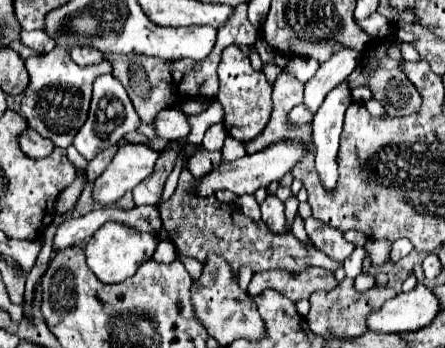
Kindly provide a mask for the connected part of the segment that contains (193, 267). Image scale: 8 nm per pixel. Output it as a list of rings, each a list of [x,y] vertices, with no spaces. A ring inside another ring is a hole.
[[[178,252],[177,256],[179,256],[179,260],[183,262],[183,266],[187,268],[187,272],[191,274],[191,278],[193,278],[193,280],[199,280],[199,276],[201,276],[201,268],[203,268],[201,262],[199,262],[199,260],[193,260],[193,258],[189,258],[189,256],[181,256]]]

